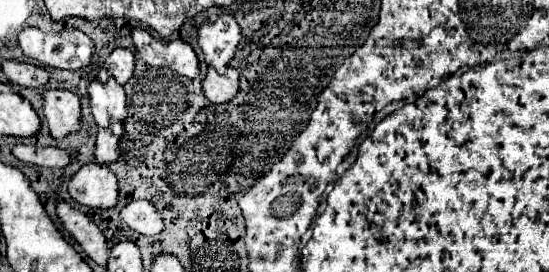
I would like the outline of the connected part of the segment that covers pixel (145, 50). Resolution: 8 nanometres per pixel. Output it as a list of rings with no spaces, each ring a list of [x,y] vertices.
[[[133,28],[133,44],[139,56],[155,68],[171,68],[177,74],[195,78],[199,74],[199,60],[193,48],[183,40],[157,40],[147,30]]]

